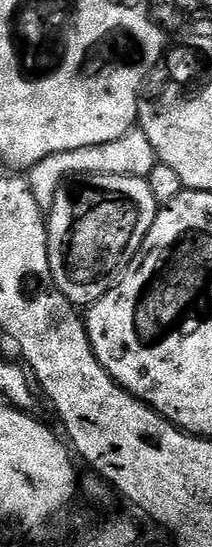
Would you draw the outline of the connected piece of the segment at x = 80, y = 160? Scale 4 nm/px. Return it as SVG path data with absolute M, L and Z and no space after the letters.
M133 129L118 141L110 141L106 145L94 145L86 149L74 149L66 153L54 153L40 163L36 163L27 172L26 178L38 205L50 209L58 197L58 193L65 186L64 179L73 177L87 177L90 175L129 175L130 177L145 178L157 165L154 145L150 145L150 137L142 129Z

